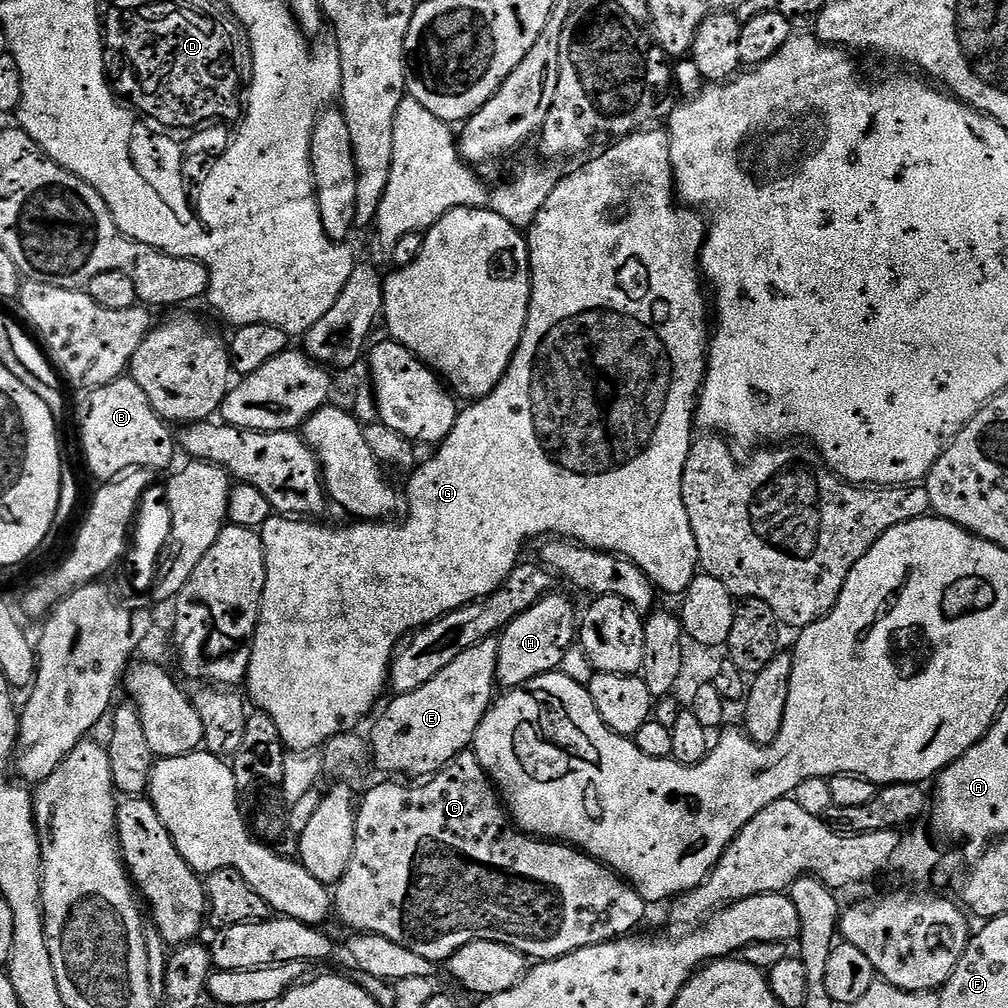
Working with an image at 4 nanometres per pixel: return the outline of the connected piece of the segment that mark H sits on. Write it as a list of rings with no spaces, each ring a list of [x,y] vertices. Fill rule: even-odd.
[[[556,595],[544,596],[499,633],[496,682],[501,689],[519,688],[528,680],[557,671],[563,665],[566,654],[577,643],[578,608],[576,612],[575,606],[566,597]]]

